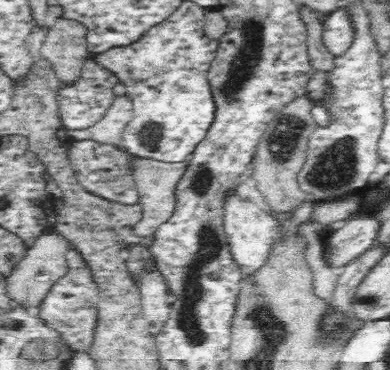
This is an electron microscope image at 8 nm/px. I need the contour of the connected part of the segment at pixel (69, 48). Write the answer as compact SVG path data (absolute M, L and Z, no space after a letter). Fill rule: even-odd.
M57 20L46 30L39 57L53 66L63 86L75 87L84 74L85 62L92 58L86 48L86 35L84 25L70 20Z

